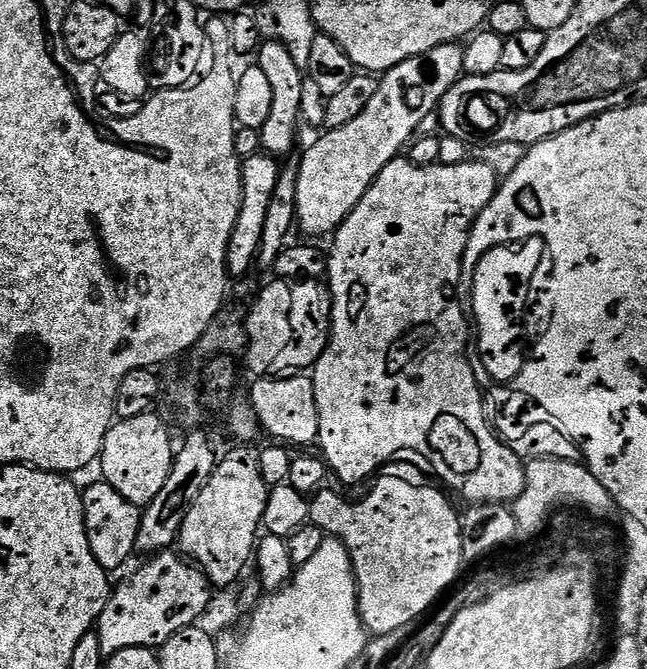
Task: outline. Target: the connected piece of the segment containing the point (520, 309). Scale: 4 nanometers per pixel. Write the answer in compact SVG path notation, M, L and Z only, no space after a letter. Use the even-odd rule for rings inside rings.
M535 236L532 239L526 240L521 246L512 247L511 245L504 245L502 247L496 247L494 250L490 250L490 253L483 256L480 260L475 271L472 273L472 304L470 300L470 308L472 311L472 316L476 325L478 324L478 346L480 348L480 356L482 358L482 364L487 372L487 374L493 379L492 382L496 384L510 384L513 383L518 374L522 370L526 359L526 348L524 352L524 336L526 334L526 308L528 306L528 300L530 298L530 288L532 282L542 264L542 260L547 257L547 244L544 239L540 236Z

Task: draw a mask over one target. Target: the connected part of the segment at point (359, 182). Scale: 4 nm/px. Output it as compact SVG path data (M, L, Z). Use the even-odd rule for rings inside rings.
M459 43L434 46L434 50L406 58L406 62L398 62L398 66L383 73L377 93L354 122L327 129L325 136L318 137L302 152L297 178L298 228L308 236L331 237L354 206L362 202L378 174L411 145L422 122L439 109L442 98L463 76L464 50Z

